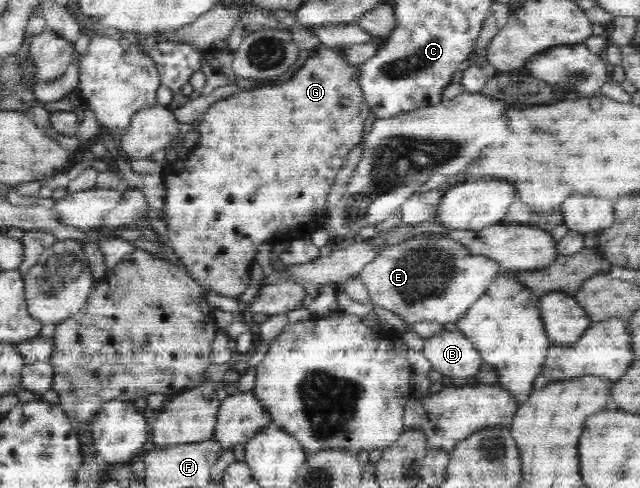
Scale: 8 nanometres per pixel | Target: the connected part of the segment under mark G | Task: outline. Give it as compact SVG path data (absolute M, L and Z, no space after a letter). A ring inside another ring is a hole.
M320 42L316 52L310 53L308 60L286 81L280 84L263 85L254 90L240 88L236 93L225 99L214 102L204 114L198 125L201 135L197 145L192 148L184 160L174 160L172 173L166 174L163 178L166 197L165 207L162 210L163 218L167 224L167 237L170 245L174 248L180 264L184 264L187 273L202 286L209 286L210 289L237 299L252 284L251 266L256 262L258 249L266 243L277 243L283 245L297 238L309 238L310 234L322 227L325 219L326 198L332 190L334 178L338 170L352 148L357 146L363 138L364 120L368 118L369 112L365 104L361 85L361 66L363 64L352 64L347 60L347 52L350 44L324 44Z

